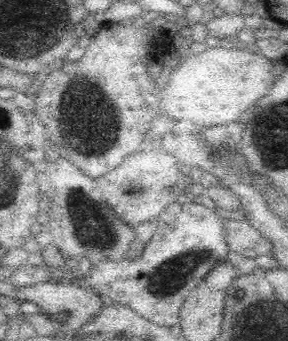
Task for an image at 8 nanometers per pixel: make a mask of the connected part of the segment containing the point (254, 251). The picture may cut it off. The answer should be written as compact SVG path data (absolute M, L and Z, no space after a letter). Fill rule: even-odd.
M227 217L223 223L224 238L230 251L237 259L257 258L270 253L271 243L261 236L245 219L233 220Z

